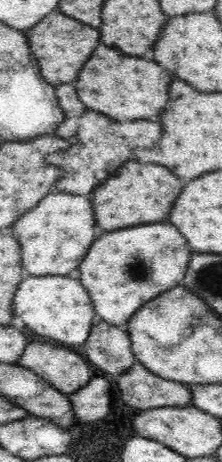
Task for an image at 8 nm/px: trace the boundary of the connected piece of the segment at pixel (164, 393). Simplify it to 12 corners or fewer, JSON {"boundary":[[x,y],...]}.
{"boundary":[[139,361],[112,382],[131,408],[180,407],[190,385]]}

